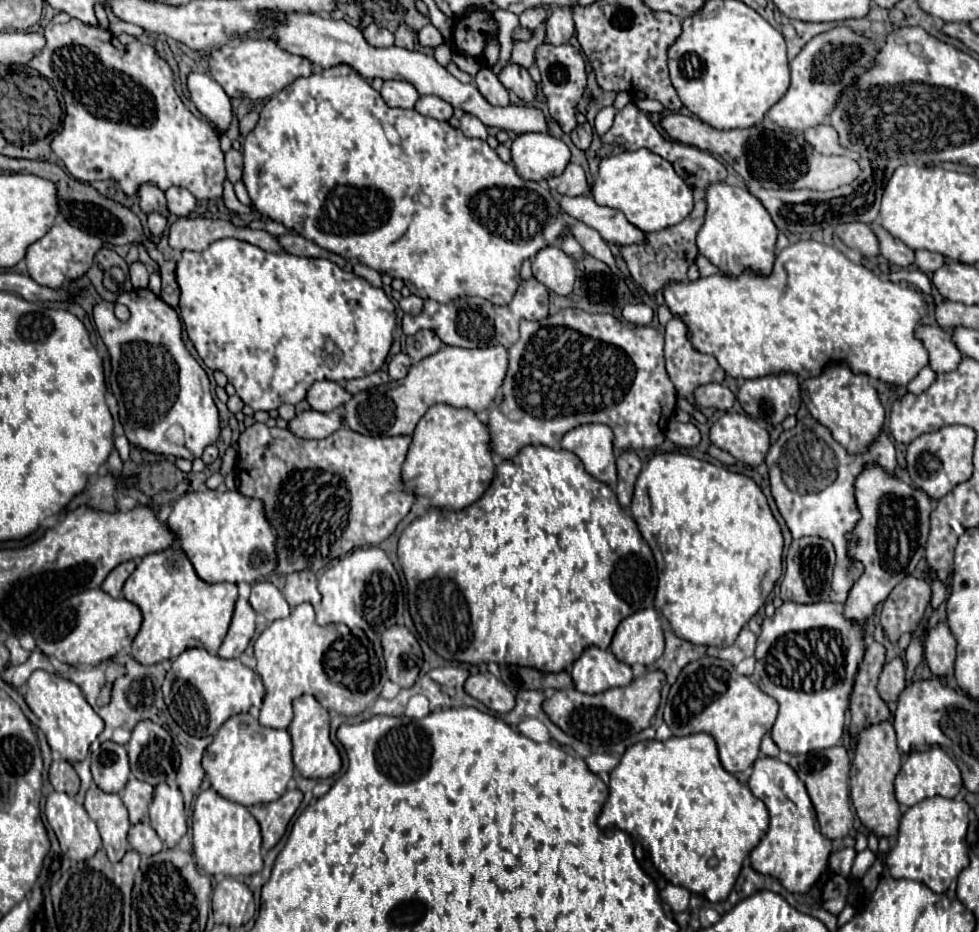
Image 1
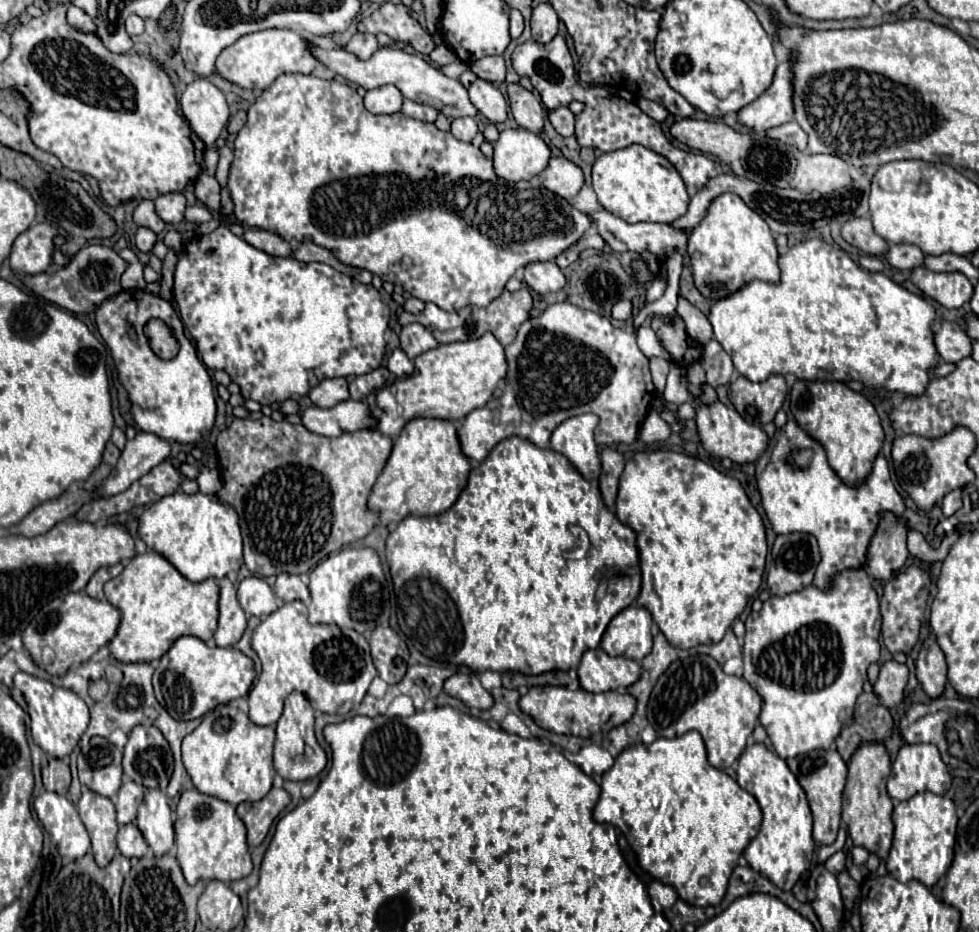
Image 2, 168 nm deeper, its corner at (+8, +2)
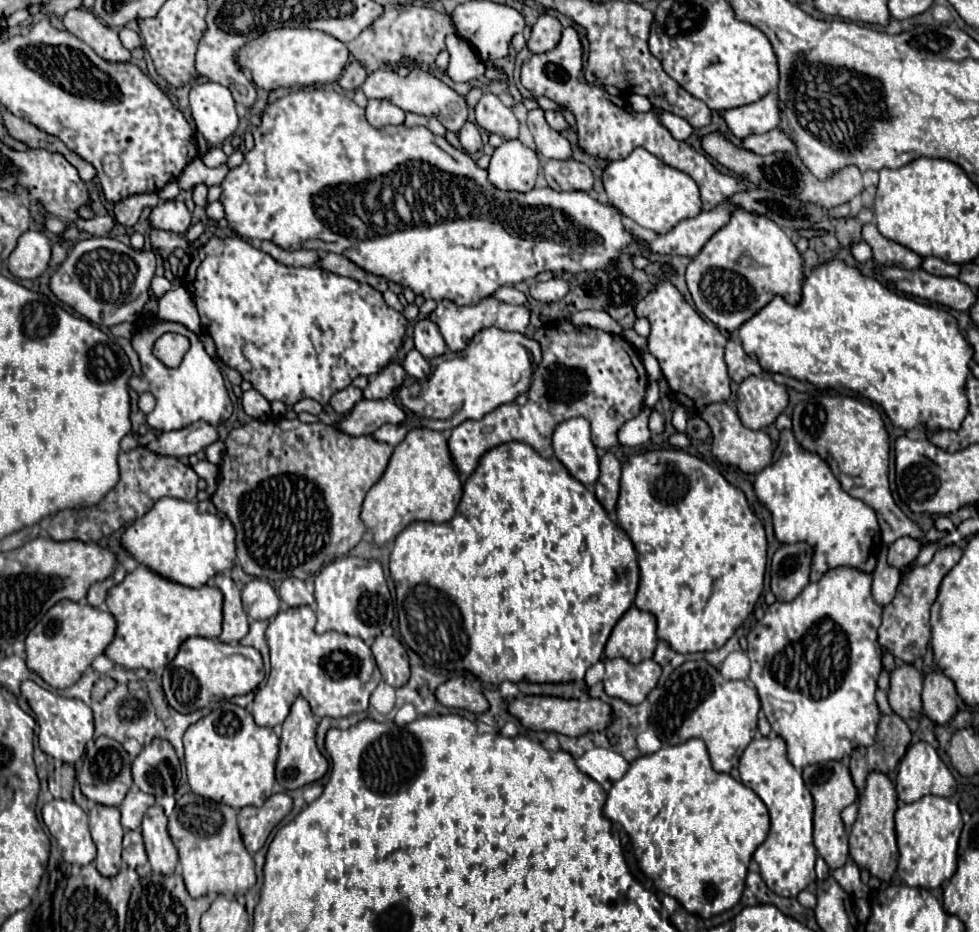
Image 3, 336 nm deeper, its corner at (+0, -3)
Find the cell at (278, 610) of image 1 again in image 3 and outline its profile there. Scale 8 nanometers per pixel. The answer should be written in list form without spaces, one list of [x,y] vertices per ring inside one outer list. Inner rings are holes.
[[[253,578],[241,592],[243,610],[251,620],[269,620],[279,612],[279,596],[267,580]]]

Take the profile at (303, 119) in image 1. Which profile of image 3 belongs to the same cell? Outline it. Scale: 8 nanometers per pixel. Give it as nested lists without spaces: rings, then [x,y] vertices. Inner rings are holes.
[[[299,90],[295,94],[283,96],[275,102],[271,102],[263,116],[261,116],[261,126],[253,130],[255,136],[255,146],[251,152],[245,154],[245,160],[239,168],[229,170],[229,174],[225,176],[225,180],[221,182],[221,198],[219,202],[223,204],[225,210],[225,218],[229,222],[229,228],[243,236],[243,238],[259,238],[259,240],[269,240],[273,244],[277,244],[279,248],[285,250],[297,250],[297,248],[311,248],[311,250],[319,250],[319,252],[337,252],[347,256],[351,262],[355,262],[359,268],[383,276],[395,284],[401,284],[403,288],[413,288],[415,294],[421,294],[425,300],[433,298],[433,300],[443,300],[449,298],[457,304],[477,304],[483,298],[489,298],[497,288],[505,286],[505,284],[519,284],[523,280],[535,278],[539,272],[593,272],[593,270],[601,270],[607,268],[609,264],[613,264],[613,260],[617,260],[623,252],[625,246],[641,242],[639,236],[631,234],[625,226],[623,226],[623,214],[609,206],[609,204],[601,204],[597,200],[593,200],[587,192],[581,190],[573,190],[573,192],[555,192],[553,188],[533,188],[527,194],[519,194],[519,192],[501,192],[497,190],[489,180],[487,180],[487,170],[481,170],[475,166],[475,160],[465,154],[463,150],[455,150],[451,148],[443,138],[437,138],[435,134],[431,134],[427,128],[417,126],[417,128],[407,128],[407,126],[387,126],[381,130],[375,130],[373,126],[367,124],[365,120],[365,110],[359,108],[351,98],[337,94],[333,90]],[[415,184],[433,188],[431,192],[437,192],[437,202],[443,202],[443,212],[435,222],[425,220],[423,216],[423,208],[421,206],[421,198],[413,192],[413,198],[407,194],[407,188]]]

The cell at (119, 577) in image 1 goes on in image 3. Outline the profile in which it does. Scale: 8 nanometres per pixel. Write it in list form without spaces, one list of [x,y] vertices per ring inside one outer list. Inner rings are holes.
[[[107,578],[107,580],[103,580],[103,582],[95,582],[91,588],[89,588],[89,592],[87,592],[87,602],[91,604],[91,606],[101,606],[103,602],[105,602],[105,596],[107,596],[107,592],[109,592],[109,588],[113,586],[115,582],[113,582],[113,578]]]

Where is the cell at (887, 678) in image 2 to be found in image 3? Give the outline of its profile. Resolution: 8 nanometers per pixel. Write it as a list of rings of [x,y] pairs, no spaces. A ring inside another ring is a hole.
[[[903,664],[891,672],[889,704],[901,718],[917,718],[921,714],[921,674],[911,666]]]

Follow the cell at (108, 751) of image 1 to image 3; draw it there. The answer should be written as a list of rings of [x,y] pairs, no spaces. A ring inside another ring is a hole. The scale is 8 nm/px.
[[[101,736],[95,740],[95,758],[83,762],[83,768],[77,776],[77,780],[79,780],[81,792],[87,800],[93,800],[93,802],[103,804],[103,806],[119,806],[121,800],[125,798],[125,794],[129,792],[131,784],[133,784],[133,780],[131,780],[131,758],[117,740]]]

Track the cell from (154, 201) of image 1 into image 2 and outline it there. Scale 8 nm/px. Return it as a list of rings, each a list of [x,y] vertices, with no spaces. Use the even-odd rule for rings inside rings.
[[[145,199],[145,201],[141,201],[141,203],[137,205],[137,209],[135,209],[135,213],[133,213],[133,219],[135,219],[137,225],[149,227],[149,229],[155,231],[155,233],[161,233],[161,231],[165,229],[165,223],[163,223],[163,219],[157,215],[155,205],[153,205],[151,199]]]

